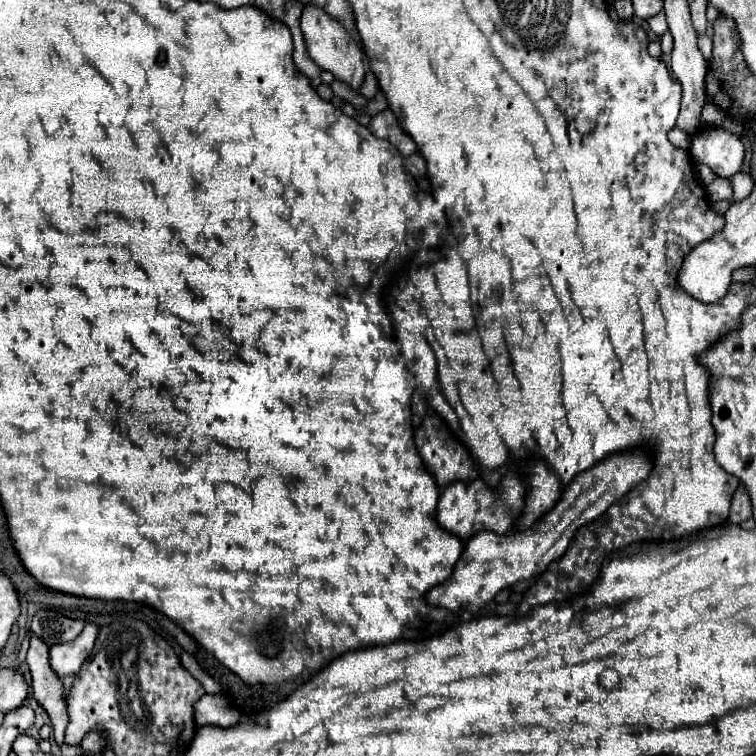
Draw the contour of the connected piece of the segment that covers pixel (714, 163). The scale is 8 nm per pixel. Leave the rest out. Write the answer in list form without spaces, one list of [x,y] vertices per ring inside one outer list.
[[[725,127],[701,129],[693,135],[691,155],[709,165],[719,177],[733,177],[743,165],[743,141]]]

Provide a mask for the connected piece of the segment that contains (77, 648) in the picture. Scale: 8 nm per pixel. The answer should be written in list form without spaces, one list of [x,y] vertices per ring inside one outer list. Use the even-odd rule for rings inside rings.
[[[87,623],[85,629],[81,631],[79,639],[71,643],[59,643],[55,647],[49,647],[49,659],[51,659],[51,669],[55,675],[69,677],[79,671],[79,667],[85,663],[85,659],[91,655],[95,637],[97,637],[99,627],[93,623]]]

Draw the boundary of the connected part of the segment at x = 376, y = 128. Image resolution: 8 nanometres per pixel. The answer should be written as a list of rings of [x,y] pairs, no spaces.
[[[389,109],[373,115],[373,117],[371,117],[371,123],[369,123],[369,129],[371,129],[371,133],[373,133],[375,137],[387,139],[403,157],[407,157],[407,155],[411,155],[411,153],[417,151],[415,143],[413,143],[413,141],[409,139],[409,135],[401,129],[397,117],[395,117]]]

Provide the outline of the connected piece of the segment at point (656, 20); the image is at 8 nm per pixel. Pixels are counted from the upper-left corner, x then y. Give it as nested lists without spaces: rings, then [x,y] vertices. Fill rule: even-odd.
[[[659,13],[659,15],[653,15],[651,19],[647,19],[651,31],[655,35],[663,35],[667,31],[667,21],[665,21],[665,13]]]

